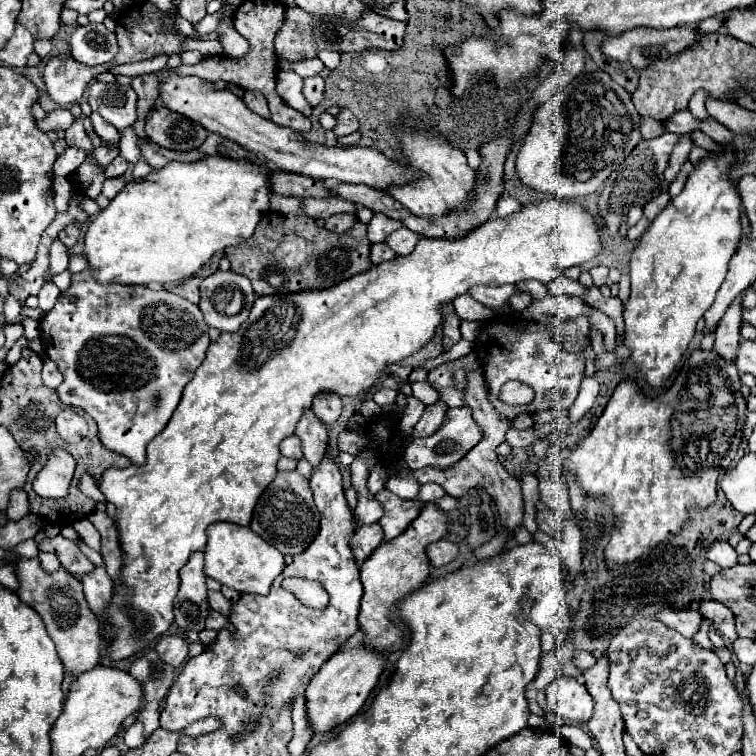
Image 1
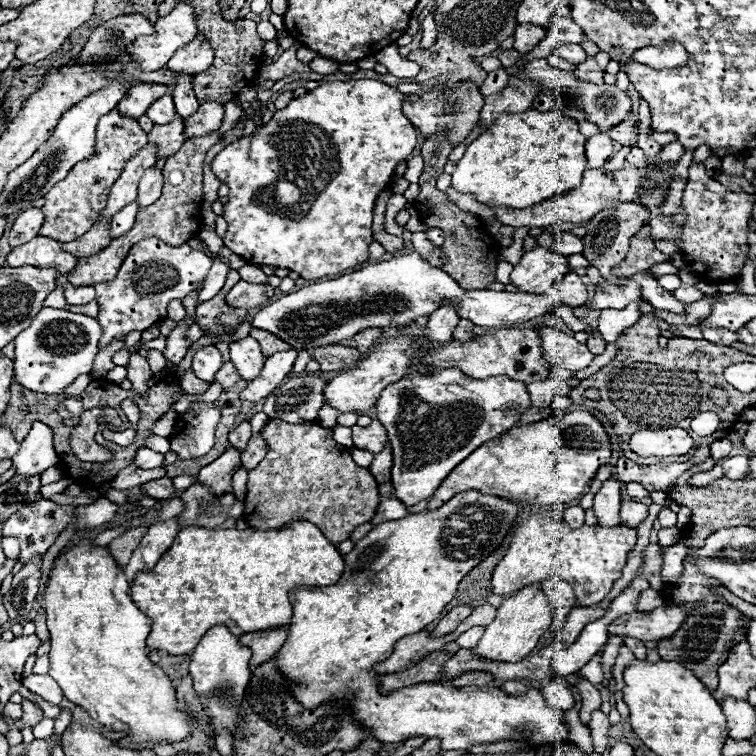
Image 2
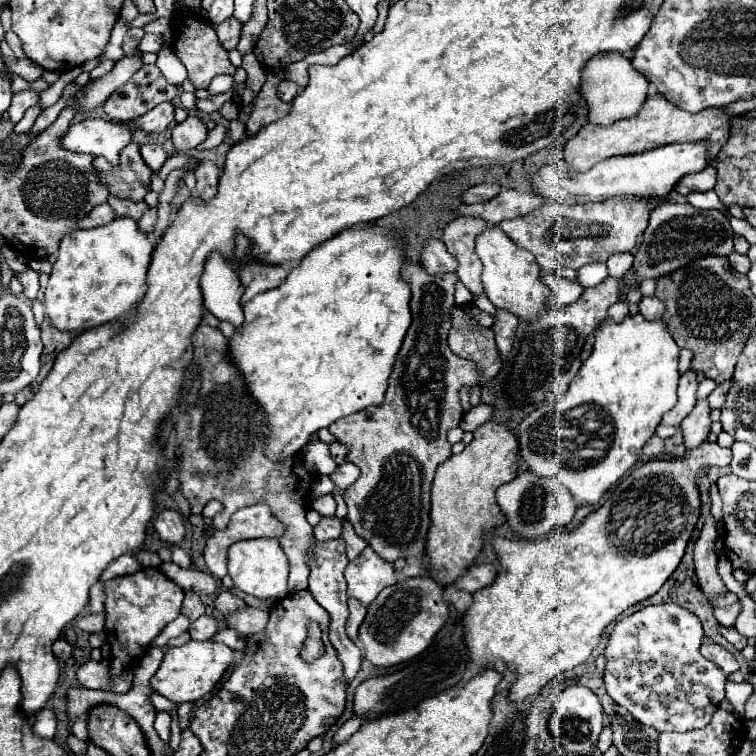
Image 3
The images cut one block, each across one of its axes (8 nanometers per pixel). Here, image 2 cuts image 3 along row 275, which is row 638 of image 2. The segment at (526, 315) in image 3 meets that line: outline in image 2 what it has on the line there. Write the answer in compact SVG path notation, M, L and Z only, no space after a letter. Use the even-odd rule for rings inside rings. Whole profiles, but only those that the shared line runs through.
M526 586L518 594L506 598L496 610L498 610L496 618L486 626L482 640L474 648L476 658L500 660L500 662L520 662L536 648L540 636L548 632L552 624L552 612L546 602L546 596L540 588L534 588L534 586Z

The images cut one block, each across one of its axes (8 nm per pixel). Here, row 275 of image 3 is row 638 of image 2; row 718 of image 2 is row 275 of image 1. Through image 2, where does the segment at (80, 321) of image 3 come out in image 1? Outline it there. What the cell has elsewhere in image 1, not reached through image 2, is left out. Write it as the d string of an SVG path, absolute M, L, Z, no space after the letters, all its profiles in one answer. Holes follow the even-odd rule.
M222 154L204 156L196 162L170 162L142 180L132 180L90 224L84 238L84 254L102 282L150 284L180 282L194 276L216 252L238 246L254 234L262 214L270 210L270 170L250 160L232 160Z

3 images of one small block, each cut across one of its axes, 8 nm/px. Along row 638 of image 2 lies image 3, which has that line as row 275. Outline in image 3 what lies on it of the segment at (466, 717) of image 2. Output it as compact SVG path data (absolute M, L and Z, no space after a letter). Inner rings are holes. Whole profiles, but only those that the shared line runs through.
M354 226L348 230L342 230L340 234L336 234L334 238L322 242L320 246L312 248L310 254L306 254L296 268L290 270L290 274L286 276L286 280L272 290L266 290L264 294L258 294L256 298L252 298L250 302L244 304L244 324L240 328L240 334L234 334L228 340L228 356L232 360L234 366L238 366L238 370L244 374L244 382L248 386L248 392L256 398L258 406L264 410L266 414L266 450L264 454L268 456L268 460L272 462L282 462L288 456L296 456L302 446L308 444L310 436L316 434L320 428L328 428L332 422L336 422L338 418L350 416L354 412L360 412L368 406L378 406L384 402L384 394L388 388L388 376L392 372L392 366L396 362L396 354L402 346L402 340L406 336L406 330L410 328L412 322L412 314L410 314L410 286L400 278L400 268L402 268L402 260L404 260L404 248L398 244L398 234L394 230L386 230L380 226Z

